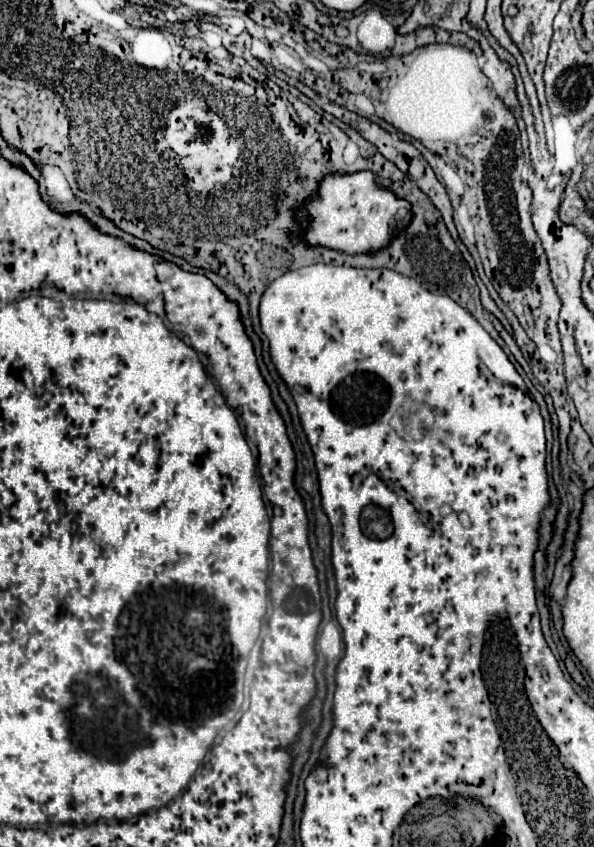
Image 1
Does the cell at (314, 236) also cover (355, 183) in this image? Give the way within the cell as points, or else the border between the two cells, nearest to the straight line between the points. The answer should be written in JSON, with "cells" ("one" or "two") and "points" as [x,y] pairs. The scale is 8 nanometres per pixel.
{"cells":"one","points":[[350,180]]}

